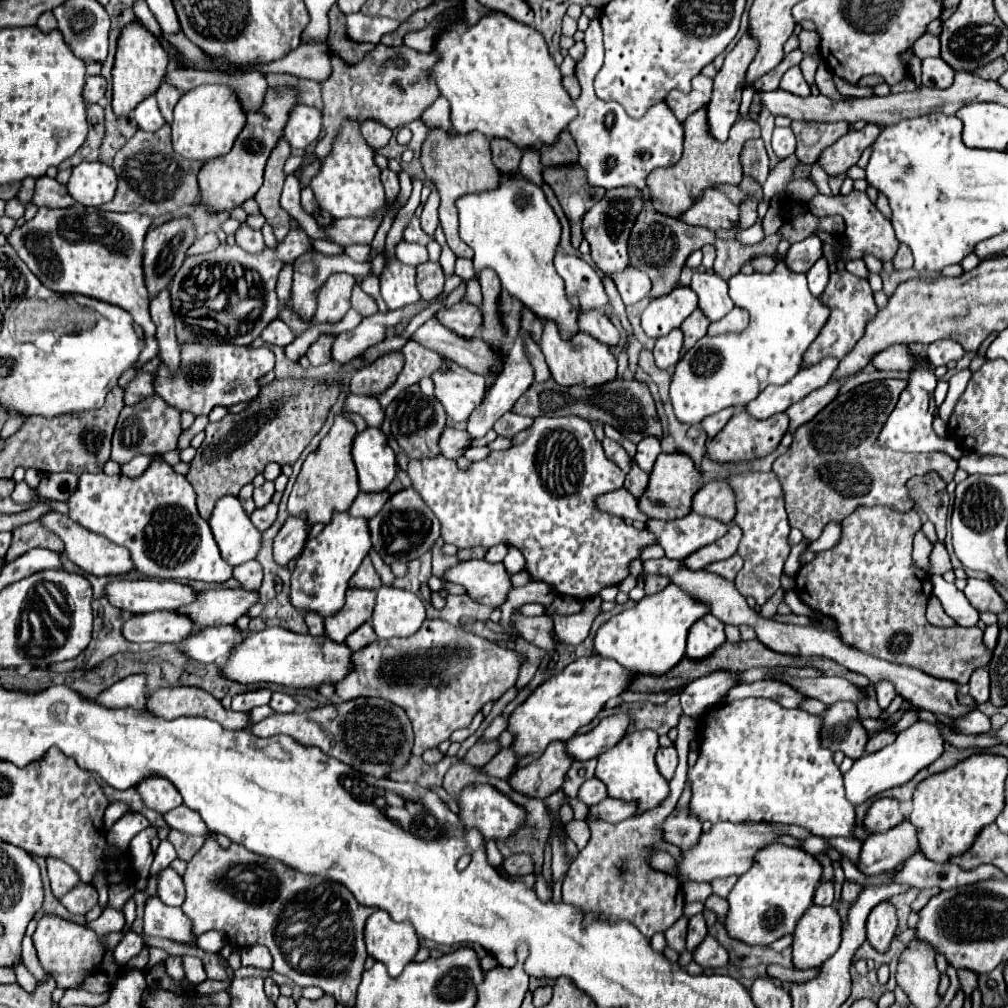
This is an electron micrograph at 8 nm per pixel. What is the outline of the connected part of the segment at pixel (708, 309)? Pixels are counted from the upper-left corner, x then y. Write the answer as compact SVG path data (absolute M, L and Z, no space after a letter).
M694 273L690 289L698 295L698 309L710 319L722 319L730 309L734 309L732 299L728 297L728 285L716 273Z

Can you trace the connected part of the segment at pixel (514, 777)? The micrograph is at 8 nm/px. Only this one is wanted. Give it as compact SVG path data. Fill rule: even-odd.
M554 741L546 747L546 751L532 763L518 767L510 777L508 783L514 791L532 797L532 799L546 799L554 791L558 791L564 783L564 775L570 769L572 761L566 755L566 743Z

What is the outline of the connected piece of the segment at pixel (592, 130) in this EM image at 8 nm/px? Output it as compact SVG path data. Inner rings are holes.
M592 19L584 37L586 53L576 63L576 77L582 87L582 95L576 99L580 111L578 119L570 123L568 131L580 149L580 165L586 169L592 185L610 189L622 185L634 185L638 189L646 187L646 177L652 169L674 165L682 155L684 127L674 117L666 103L650 107L640 119L630 117L624 107L616 101L600 101L594 93L594 77L602 67L604 47L602 47L602 29L600 19Z

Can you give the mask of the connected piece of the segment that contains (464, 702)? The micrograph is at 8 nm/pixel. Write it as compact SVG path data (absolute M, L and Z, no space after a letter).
M426 619L420 631L404 639L376 639L368 647L360 649L350 657L352 669L346 679L336 683L336 697L350 701L358 697L380 697L402 707L414 729L412 755L422 755L426 749L438 747L456 729L468 727L474 715L488 703L498 701L518 679L522 657L516 651L498 647L488 639L482 639L462 627L454 627L442 619Z

